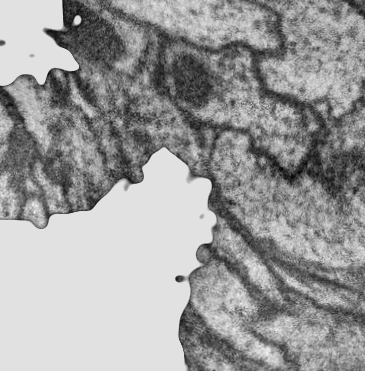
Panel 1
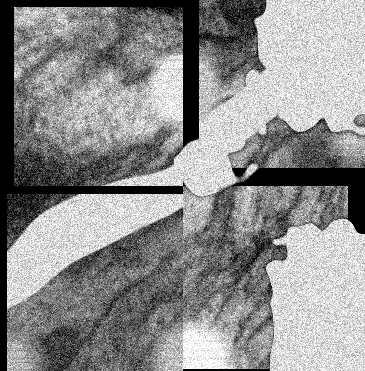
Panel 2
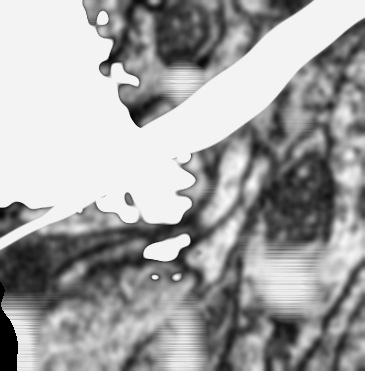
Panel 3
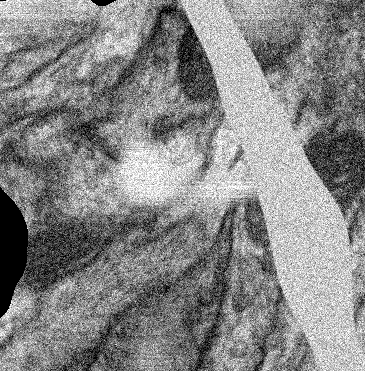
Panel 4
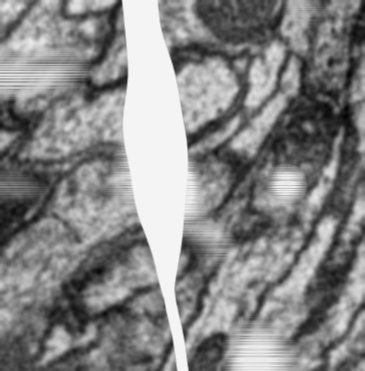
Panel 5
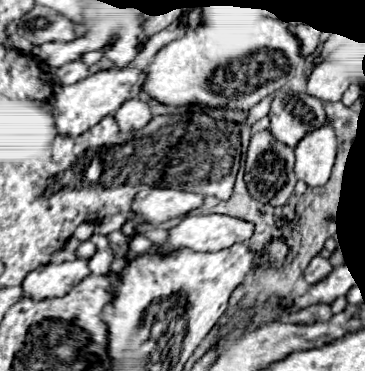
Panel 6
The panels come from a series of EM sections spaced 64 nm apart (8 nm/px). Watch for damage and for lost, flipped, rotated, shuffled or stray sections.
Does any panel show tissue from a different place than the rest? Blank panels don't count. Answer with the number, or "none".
6

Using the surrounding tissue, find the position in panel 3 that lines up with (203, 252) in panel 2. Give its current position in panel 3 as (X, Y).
(228, 297)

